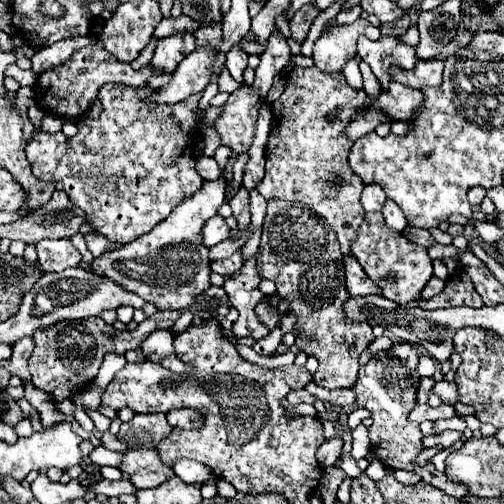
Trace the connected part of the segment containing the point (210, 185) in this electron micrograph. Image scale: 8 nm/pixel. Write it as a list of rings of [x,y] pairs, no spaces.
[[[224,173],[214,181],[204,181],[192,197],[180,203],[172,215],[158,223],[150,233],[136,237],[116,251],[100,255],[100,259],[96,257],[88,269],[112,277],[112,281],[140,295],[144,301],[154,303],[158,309],[190,307],[196,297],[210,287],[210,249],[202,243],[202,227],[210,217],[218,215],[218,207],[226,201],[226,187],[228,179]]]

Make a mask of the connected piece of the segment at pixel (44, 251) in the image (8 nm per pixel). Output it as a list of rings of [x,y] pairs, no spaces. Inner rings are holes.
[[[56,239],[56,241],[42,241],[36,245],[38,257],[40,257],[40,267],[44,271],[64,271],[66,267],[76,267],[82,257],[80,253],[72,247],[70,239]]]

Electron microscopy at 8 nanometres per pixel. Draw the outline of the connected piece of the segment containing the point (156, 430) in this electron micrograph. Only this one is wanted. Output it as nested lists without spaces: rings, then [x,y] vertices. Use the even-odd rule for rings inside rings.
[[[164,413],[134,415],[132,421],[122,423],[118,431],[118,441],[128,449],[154,449],[164,437],[168,437],[172,427],[166,421]]]

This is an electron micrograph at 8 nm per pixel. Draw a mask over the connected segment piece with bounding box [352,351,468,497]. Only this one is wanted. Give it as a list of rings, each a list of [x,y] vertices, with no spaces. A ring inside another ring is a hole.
[[[386,353],[384,357],[374,357],[366,365],[360,367],[358,381],[354,383],[352,391],[356,393],[356,403],[358,407],[364,407],[370,411],[372,417],[372,427],[368,429],[370,433],[370,451],[374,457],[388,469],[406,469],[416,473],[420,479],[428,481],[434,487],[440,487],[444,493],[452,497],[464,497],[468,495],[468,489],[465,485],[454,483],[446,479],[444,473],[440,473],[432,463],[418,465],[414,459],[424,451],[422,445],[422,431],[420,425],[408,419],[408,413],[416,407],[416,393],[420,387],[420,375],[416,373],[418,357],[412,355],[412,367],[408,365],[406,359],[398,357],[396,353]]]

